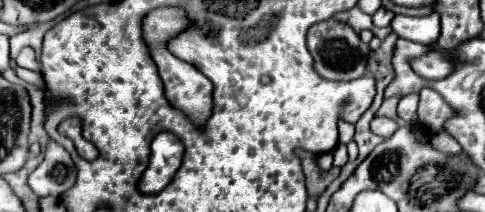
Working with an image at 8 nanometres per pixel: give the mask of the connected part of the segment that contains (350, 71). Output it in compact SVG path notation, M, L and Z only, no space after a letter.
M336 19L320 21L308 29L308 51L314 59L314 69L322 79L352 81L366 73L366 53L360 51L360 37L352 31L352 27Z

